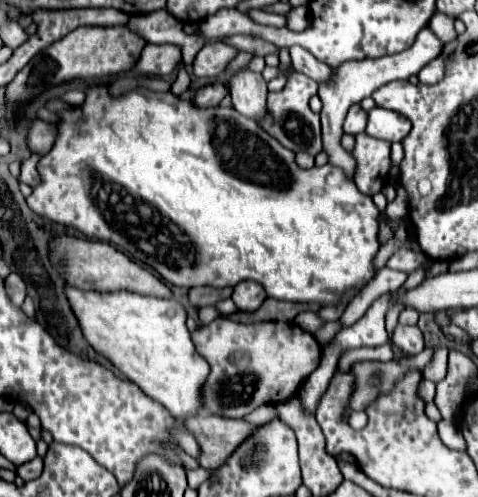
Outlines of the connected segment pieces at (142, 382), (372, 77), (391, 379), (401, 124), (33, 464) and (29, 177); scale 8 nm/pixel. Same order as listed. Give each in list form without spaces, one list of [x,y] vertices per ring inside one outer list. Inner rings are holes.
[[[66,285],[66,299],[70,303],[72,313],[80,323],[84,339],[90,343],[94,351],[106,357],[126,379],[136,383],[148,397],[162,403],[172,417],[184,419],[188,415],[196,415],[202,409],[200,387],[210,373],[208,363],[196,353],[190,331],[186,329],[186,309],[176,299],[156,299],[138,293],[82,293],[72,285]]]
[[[426,27],[422,29],[422,33],[418,33],[416,37],[416,43],[394,55],[394,57],[378,57],[378,59],[362,59],[362,61],[346,61],[344,65],[340,65],[336,69],[336,77],[332,77],[328,83],[320,83],[320,89],[318,89],[318,95],[324,103],[322,111],[320,111],[320,121],[322,121],[322,145],[324,145],[324,153],[328,155],[328,163],[332,163],[334,167],[342,167],[346,177],[352,179],[354,177],[354,157],[352,153],[348,153],[342,145],[340,145],[340,139],[344,135],[342,131],[342,121],[348,113],[348,109],[352,107],[352,103],[360,103],[362,99],[370,97],[378,87],[386,85],[388,81],[394,81],[394,79],[410,79],[414,75],[418,75],[418,71],[430,63],[432,59],[436,59],[442,51],[442,41]]]
[[[424,349],[422,353],[410,359],[392,359],[388,363],[380,363],[380,361],[356,363],[352,369],[356,377],[356,389],[350,407],[356,411],[364,411],[366,405],[374,401],[380,393],[390,391],[408,369],[424,371],[430,359],[432,359],[432,349]]]
[[[374,107],[368,113],[368,127],[366,133],[376,137],[376,139],[386,139],[386,141],[402,141],[412,129],[412,123],[402,117],[400,113],[382,109],[382,107]]]
[[[36,457],[24,465],[18,467],[18,475],[24,479],[24,481],[30,481],[30,479],[38,479],[42,473],[42,457]]]
[[[30,155],[26,161],[22,161],[20,165],[20,175],[18,175],[18,181],[20,183],[26,183],[30,187],[36,187],[38,185],[38,171],[36,171],[36,163],[40,161],[40,155]]]

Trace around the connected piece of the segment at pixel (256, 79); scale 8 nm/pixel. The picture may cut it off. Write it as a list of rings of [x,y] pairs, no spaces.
[[[238,73],[230,79],[232,105],[248,119],[262,121],[266,115],[266,81],[258,73]]]

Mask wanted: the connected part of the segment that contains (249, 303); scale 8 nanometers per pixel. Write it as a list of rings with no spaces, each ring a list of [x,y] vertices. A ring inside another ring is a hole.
[[[242,281],[234,287],[232,301],[240,311],[256,311],[266,299],[266,291],[256,281]]]

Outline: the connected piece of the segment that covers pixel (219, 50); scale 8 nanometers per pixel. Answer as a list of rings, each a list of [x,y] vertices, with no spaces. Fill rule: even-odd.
[[[226,43],[204,45],[204,49],[194,59],[194,65],[192,65],[194,73],[204,79],[216,77],[218,73],[222,73],[228,67],[228,63],[236,55],[238,55],[238,49],[234,45],[226,45]]]

